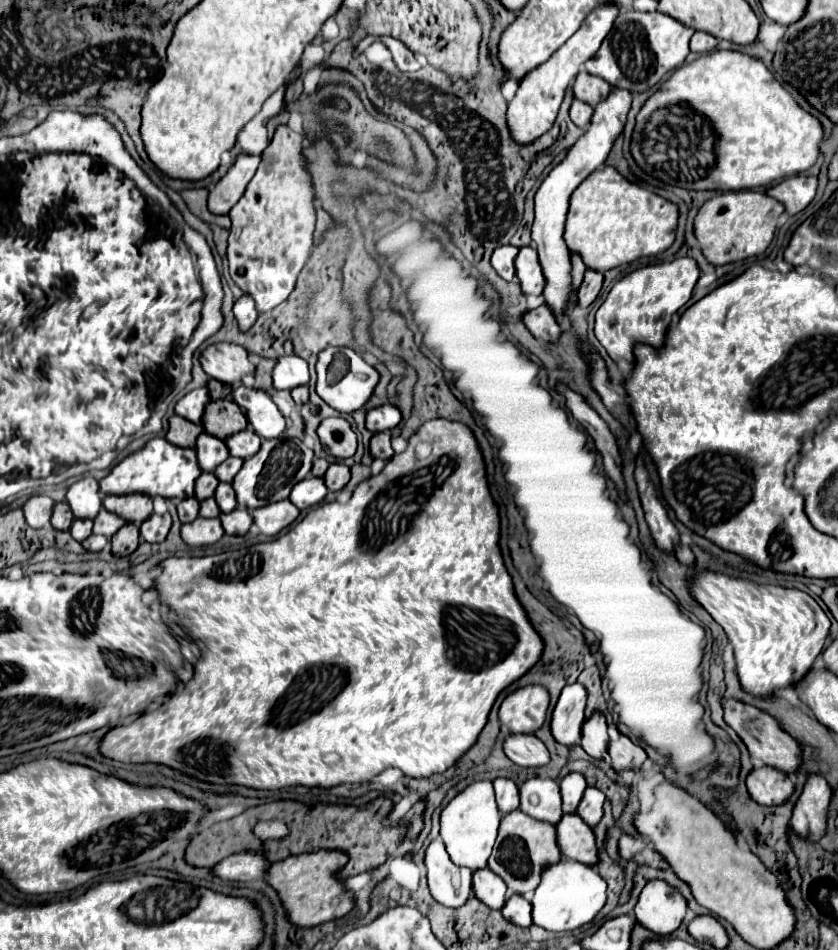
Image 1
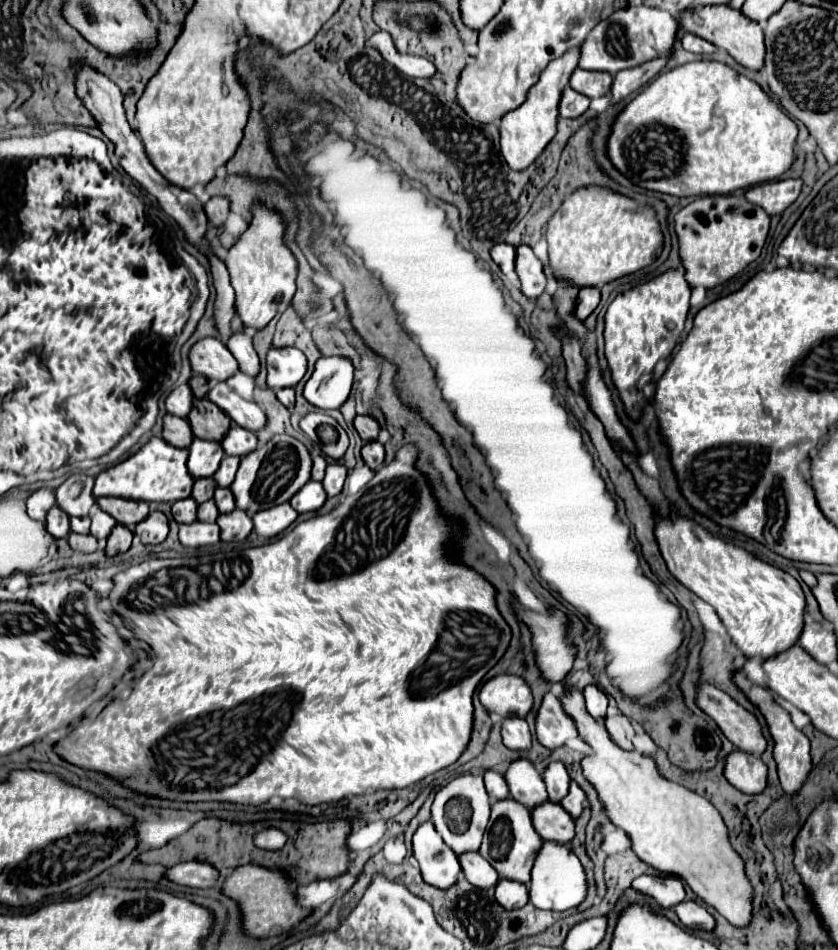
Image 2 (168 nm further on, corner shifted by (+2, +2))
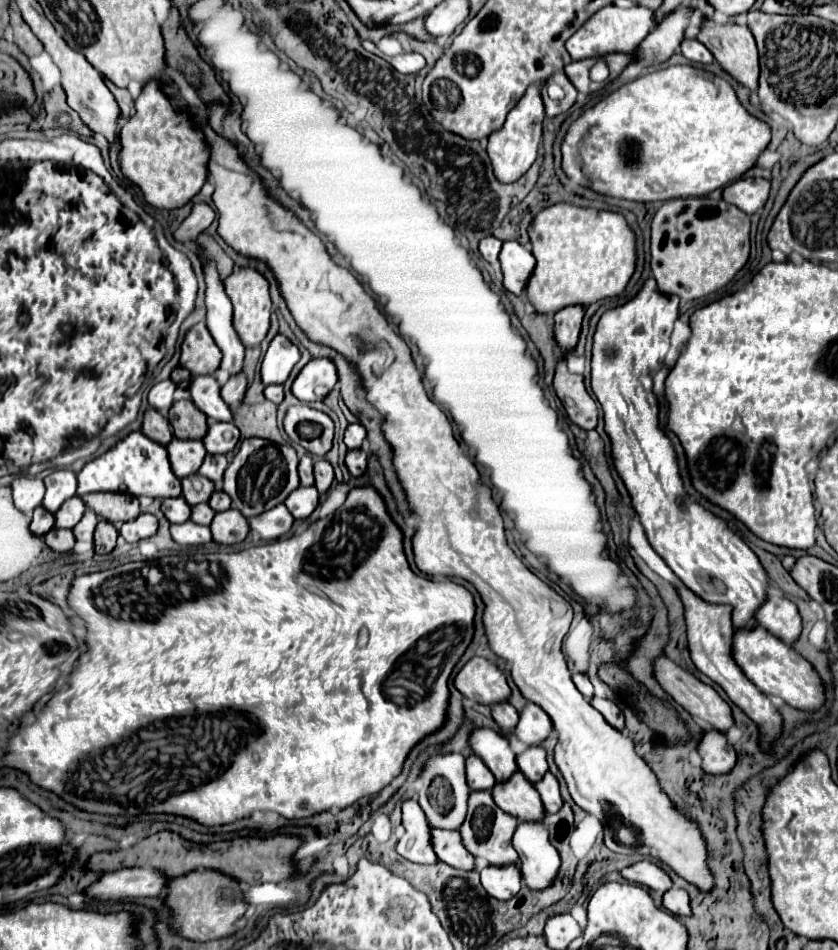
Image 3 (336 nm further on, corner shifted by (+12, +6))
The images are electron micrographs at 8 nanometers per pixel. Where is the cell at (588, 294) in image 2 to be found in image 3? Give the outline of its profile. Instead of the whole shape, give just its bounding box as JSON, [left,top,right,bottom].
[554,306,584,358]

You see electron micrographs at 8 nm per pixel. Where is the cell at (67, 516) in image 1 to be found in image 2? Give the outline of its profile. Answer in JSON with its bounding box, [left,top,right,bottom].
[46,506,70,538]

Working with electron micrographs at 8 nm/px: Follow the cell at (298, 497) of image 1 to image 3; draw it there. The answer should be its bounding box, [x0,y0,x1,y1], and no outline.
[284,486,318,520]

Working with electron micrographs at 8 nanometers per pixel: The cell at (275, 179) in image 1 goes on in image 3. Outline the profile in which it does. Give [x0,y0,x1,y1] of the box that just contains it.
[224,268,272,348]

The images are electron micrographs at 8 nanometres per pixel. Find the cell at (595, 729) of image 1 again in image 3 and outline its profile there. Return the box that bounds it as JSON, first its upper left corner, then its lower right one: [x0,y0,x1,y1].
[572,674,594,700]

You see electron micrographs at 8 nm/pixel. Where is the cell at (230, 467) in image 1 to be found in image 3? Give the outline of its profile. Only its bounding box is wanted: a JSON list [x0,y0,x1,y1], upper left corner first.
[198,454,228,488]

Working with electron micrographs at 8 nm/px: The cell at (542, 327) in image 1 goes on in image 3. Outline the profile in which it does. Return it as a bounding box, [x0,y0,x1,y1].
[554,360,598,430]

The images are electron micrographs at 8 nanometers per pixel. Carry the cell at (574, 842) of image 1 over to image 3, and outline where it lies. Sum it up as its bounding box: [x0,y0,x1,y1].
[492,770,544,820]

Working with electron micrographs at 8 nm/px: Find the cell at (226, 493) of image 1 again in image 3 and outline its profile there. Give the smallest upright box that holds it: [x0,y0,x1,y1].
[208,490,232,512]

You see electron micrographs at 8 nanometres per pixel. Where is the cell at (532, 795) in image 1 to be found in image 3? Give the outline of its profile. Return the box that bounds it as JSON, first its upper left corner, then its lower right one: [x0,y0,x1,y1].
[468,726,518,782]

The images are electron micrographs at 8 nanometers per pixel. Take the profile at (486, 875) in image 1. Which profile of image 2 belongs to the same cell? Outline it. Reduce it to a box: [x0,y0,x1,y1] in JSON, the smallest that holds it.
[460,852,498,888]

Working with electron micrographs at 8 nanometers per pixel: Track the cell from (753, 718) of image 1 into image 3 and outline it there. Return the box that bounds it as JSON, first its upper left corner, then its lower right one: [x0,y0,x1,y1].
[652,656,734,732]

